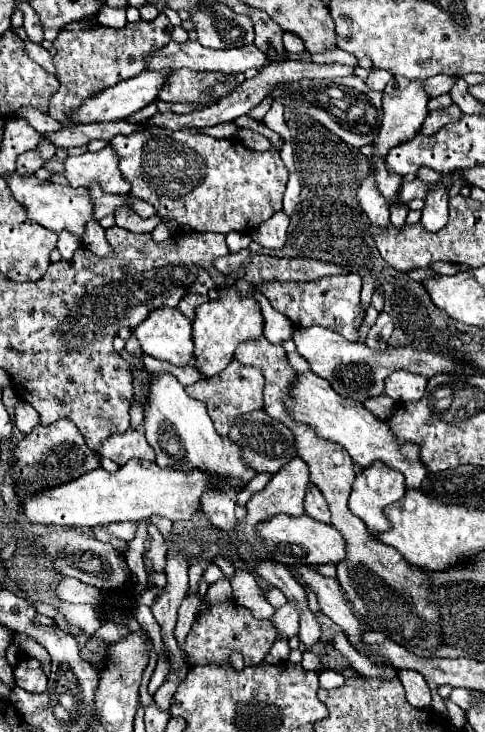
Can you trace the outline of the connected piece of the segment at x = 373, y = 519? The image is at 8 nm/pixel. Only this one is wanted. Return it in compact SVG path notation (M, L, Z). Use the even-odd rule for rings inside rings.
M373 462L369 468L365 468L353 482L353 490L351 490L351 496L349 496L349 510L359 516L369 534L373 538L377 538L379 534L387 532L389 530L389 518L385 518L385 512L383 508L387 508L389 504L397 502L399 498L403 498L405 494L405 482L403 482L403 474L389 468L389 466L383 466L383 462Z

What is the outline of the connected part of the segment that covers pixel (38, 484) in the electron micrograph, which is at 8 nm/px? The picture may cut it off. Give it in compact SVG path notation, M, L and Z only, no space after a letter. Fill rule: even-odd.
M67 418L49 424L37 426L29 432L21 442L17 442L11 450L9 470L13 472L15 490L19 490L17 482L23 482L23 494L35 494L35 490L47 490L47 486L61 486L63 482L71 482L79 478L79 474L91 472L99 468L97 452L89 450L85 438L79 434L77 426L73 426Z

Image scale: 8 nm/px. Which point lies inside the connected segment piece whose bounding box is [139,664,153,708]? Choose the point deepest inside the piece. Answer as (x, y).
(146, 698)

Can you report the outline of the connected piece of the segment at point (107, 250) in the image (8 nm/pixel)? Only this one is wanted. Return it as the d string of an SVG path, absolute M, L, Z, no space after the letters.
M89 222L89 224L87 224L83 244L85 244L91 252L95 252L95 254L99 254L99 256L105 256L105 258L115 254L115 250L113 250L111 244L107 242L105 230L99 226L99 222Z

